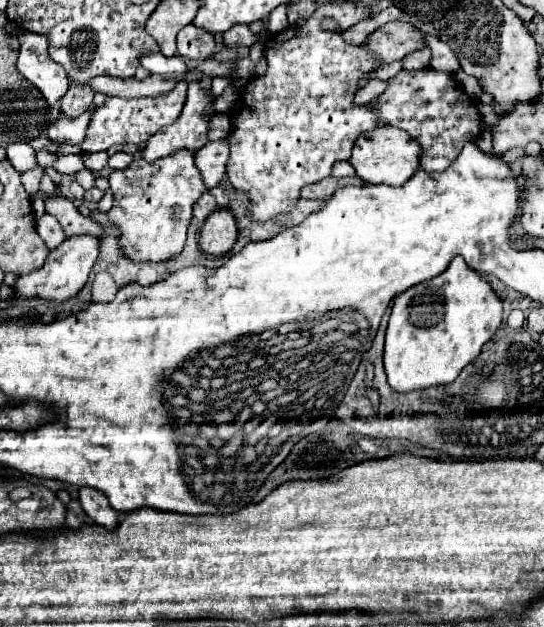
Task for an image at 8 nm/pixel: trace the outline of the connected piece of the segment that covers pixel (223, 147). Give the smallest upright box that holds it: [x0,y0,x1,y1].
[195,140,227,190]

